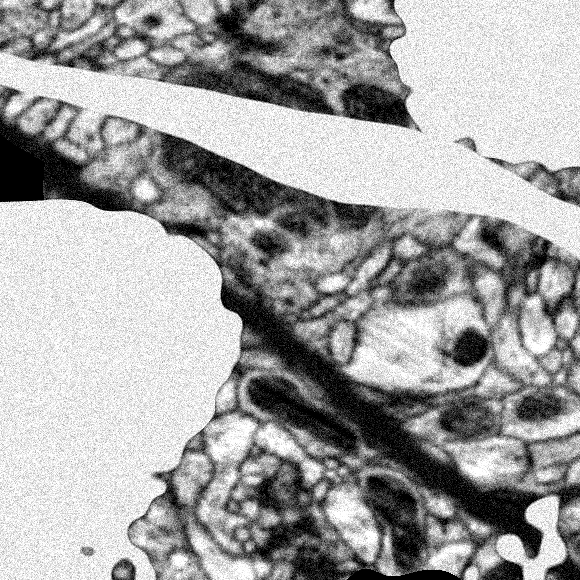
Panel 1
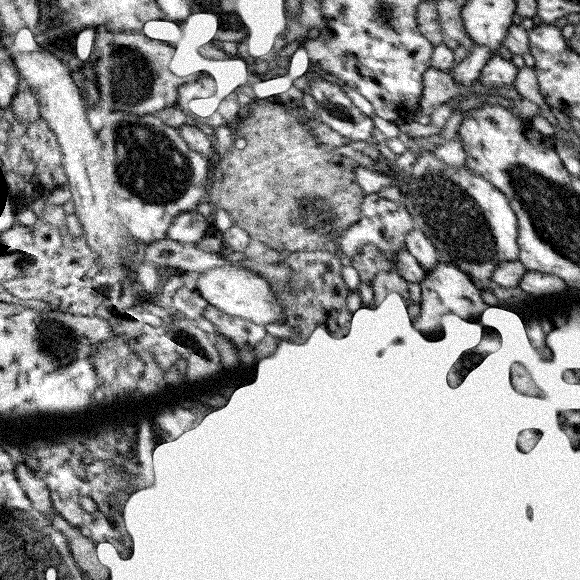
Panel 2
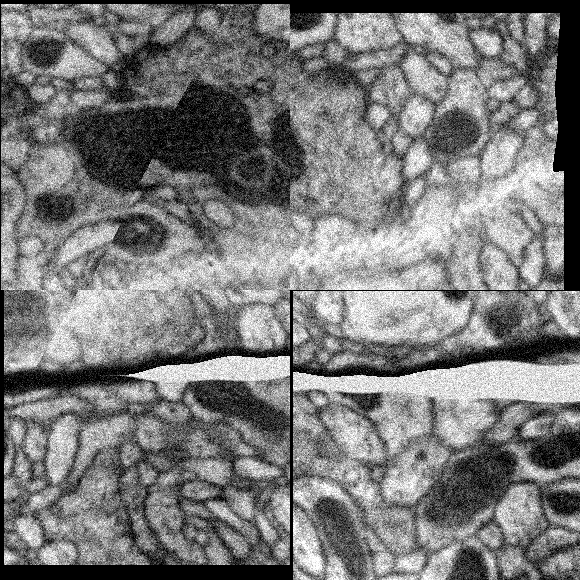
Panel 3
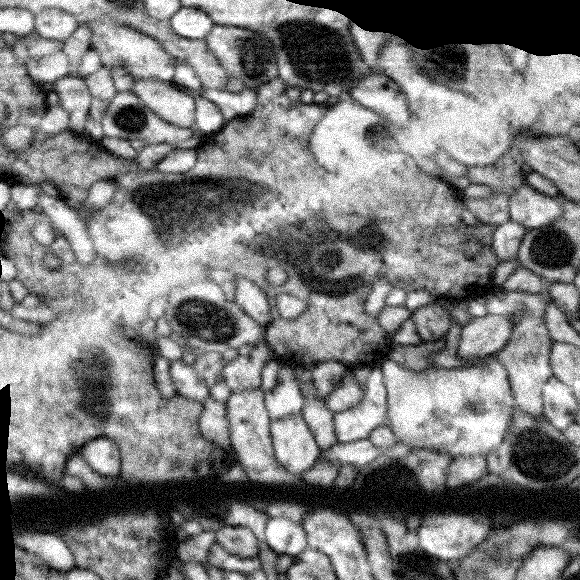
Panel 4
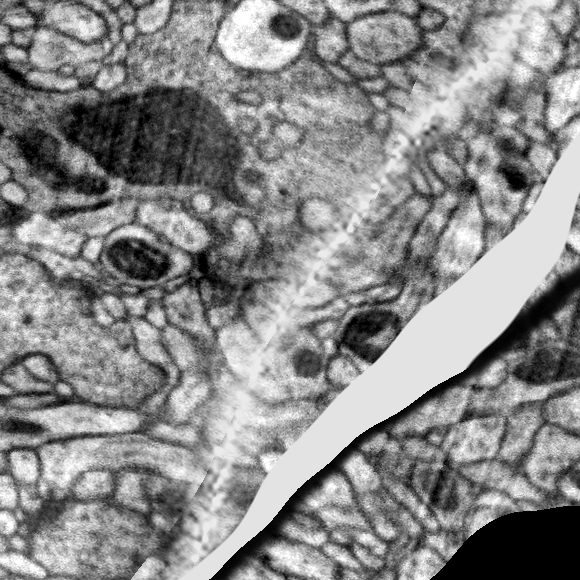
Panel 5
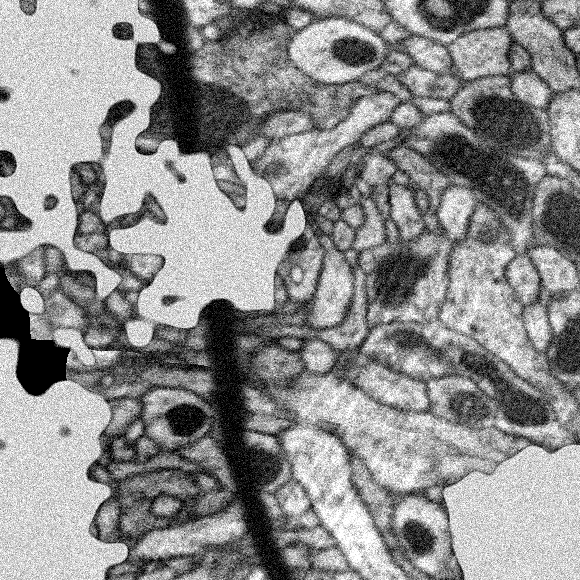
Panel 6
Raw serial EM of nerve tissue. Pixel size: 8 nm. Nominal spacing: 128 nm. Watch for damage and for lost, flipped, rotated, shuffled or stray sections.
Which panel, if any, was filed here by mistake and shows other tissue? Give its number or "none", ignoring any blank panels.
2

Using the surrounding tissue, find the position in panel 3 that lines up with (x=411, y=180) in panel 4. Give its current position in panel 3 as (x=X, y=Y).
(x=309, y=80)

